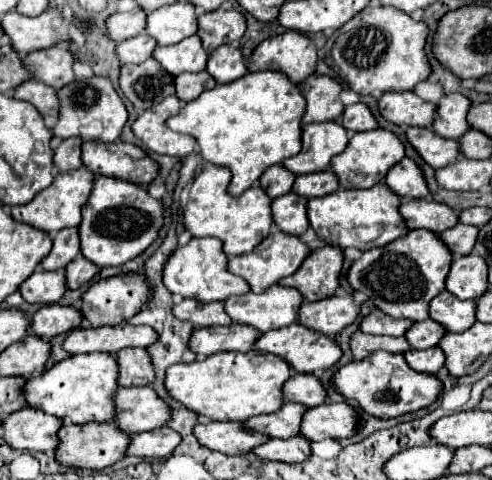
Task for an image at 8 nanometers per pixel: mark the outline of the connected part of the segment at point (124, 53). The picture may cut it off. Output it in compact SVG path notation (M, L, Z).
M139 34L119 42L115 54L119 64L125 66L125 64L143 64L147 58L151 58L153 50L155 50L155 40L147 38L147 34Z

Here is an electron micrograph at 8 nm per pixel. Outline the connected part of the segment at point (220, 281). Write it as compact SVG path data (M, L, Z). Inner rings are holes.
M191 238L185 246L177 246L165 262L163 284L171 294L179 294L181 298L193 298L197 302L213 302L249 292L247 282L227 272L227 258L223 254L221 242L215 238Z

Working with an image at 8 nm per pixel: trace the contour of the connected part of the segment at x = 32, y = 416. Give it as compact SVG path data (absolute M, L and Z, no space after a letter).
M27 406L3 418L3 440L15 450L53 452L59 442L55 438L55 432L61 424L61 418Z

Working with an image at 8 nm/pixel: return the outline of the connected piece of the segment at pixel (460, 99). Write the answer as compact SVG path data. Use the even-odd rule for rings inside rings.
M447 94L439 100L435 120L433 120L433 132L441 138L459 140L467 130L467 112L471 108L471 102L463 94Z

